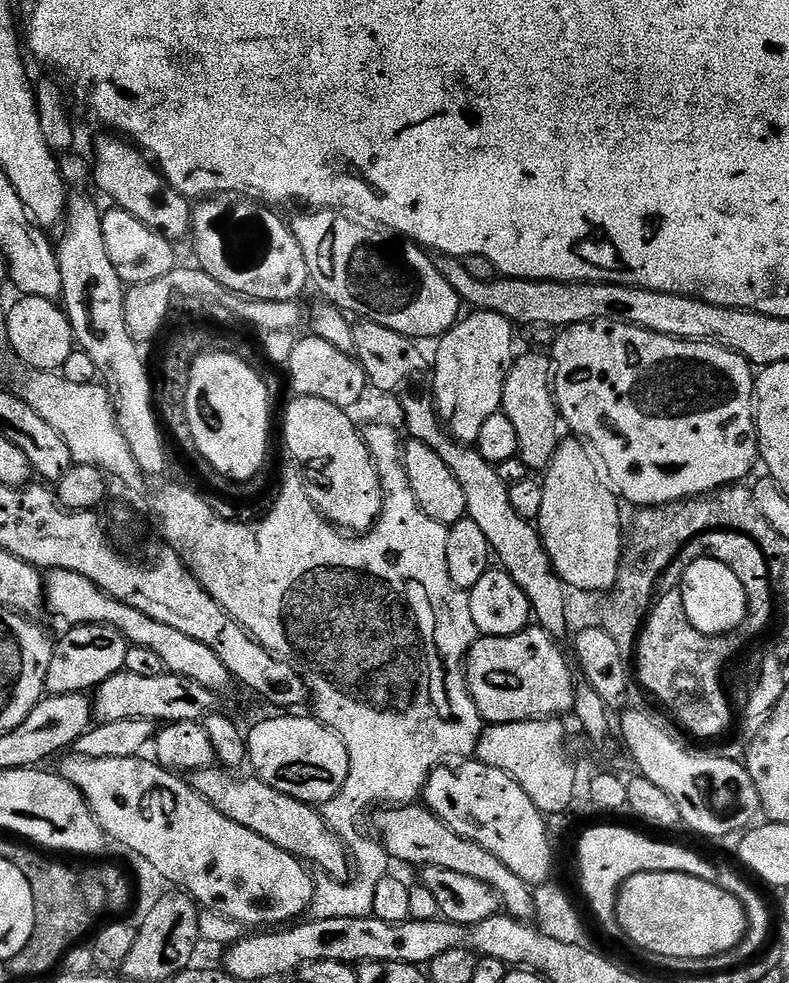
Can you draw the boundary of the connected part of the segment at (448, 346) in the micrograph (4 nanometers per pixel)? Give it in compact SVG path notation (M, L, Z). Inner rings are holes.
M472 310L435 345L436 373L432 376L431 395L444 431L458 444L475 445L486 418L501 411L502 394L514 359L512 331L512 321L502 314Z

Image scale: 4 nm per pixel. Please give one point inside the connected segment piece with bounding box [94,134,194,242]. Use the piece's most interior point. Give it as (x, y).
(133, 182)

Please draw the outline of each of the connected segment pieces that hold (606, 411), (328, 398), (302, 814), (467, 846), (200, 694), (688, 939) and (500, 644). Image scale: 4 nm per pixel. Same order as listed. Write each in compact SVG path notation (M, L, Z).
M613 320L582 322L563 329L557 336L560 337L557 338L552 352L550 351L550 359L554 365L554 395L561 421L566 425L567 431L568 428L572 431L569 433L573 437L590 445L591 451L598 457L606 476L606 471L608 471L607 479L621 501L629 500L632 506L652 508L656 505L674 503L677 500L688 500L692 496L715 492L716 489L723 489L729 485L739 485L744 480L743 476L755 464L758 464L754 419L756 376L753 365L749 364L746 358L717 344L707 344L704 340L679 340L666 334L654 334L650 330L642 330L633 324L615 324Z
M308 334L305 340L297 339L294 354L290 354L290 362L286 372L292 379L293 393L296 396L322 398L322 402L330 402L334 406L345 409L353 405L369 383L358 360L351 355L342 353L322 338Z
M213 766L191 773L190 783L200 797L214 806L214 810L238 822L238 826L254 830L254 834L266 838L266 842L274 842L274 846L286 850L301 862L317 864L325 877L342 881L349 879L350 853L344 841L332 831L329 821L313 805L280 793L255 775L240 775L244 774Z
M388 806L376 820L376 828L380 831L379 843L383 844L393 861L401 860L404 864L420 864L430 868L445 868L454 874L462 874L470 878L478 878L478 882L486 882L496 892L499 903L506 907L507 915L525 922L533 919L533 889L514 870L510 870L490 850L478 846L473 840L462 838L450 830L426 806Z
M119 672L95 689L92 700L92 711L95 719L101 724L118 722L126 718L135 720L151 720L161 725L174 722L203 721L204 717L213 715L217 697L206 686L198 686L198 682L190 682L190 678L182 678L165 674L158 678L141 678L138 674Z
M643 872L642 874L634 874L634 878L627 880L620 888L620 893L616 899L616 923L621 933L624 931L638 947L645 948L648 952L653 952L656 958L710 959L712 956L722 955L724 951L738 946L748 929L748 916L744 913L741 897L732 892L727 892L724 888L726 887L714 881L702 882L702 878L694 878L690 874L678 874L677 872Z
M529 626L524 629L524 631L519 632L518 634L514 634L513 636L480 636L479 639L477 639L476 643L472 645L471 650L468 651L468 655L466 657L466 671L468 674L468 689L470 690L470 694L474 698L474 706L478 706L478 714L480 717L483 718L485 725L490 724L513 724L514 722L526 722L527 720L550 720L553 718L564 718L564 715L569 715L569 713L572 712L572 707L574 706L574 698L576 697L576 685L578 683L577 677L574 675L574 668L573 665L570 663L568 665L568 660L566 657L564 657L564 652L562 649L559 648L557 637L551 636L549 632L544 632L542 629L539 628L539 626Z

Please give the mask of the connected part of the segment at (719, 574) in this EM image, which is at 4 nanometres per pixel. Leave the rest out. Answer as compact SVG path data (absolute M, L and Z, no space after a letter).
M700 556L697 560L690 561L680 576L678 591L682 594L682 606L690 626L703 636L735 633L748 619L749 601L746 590L727 559L715 560L712 556Z

